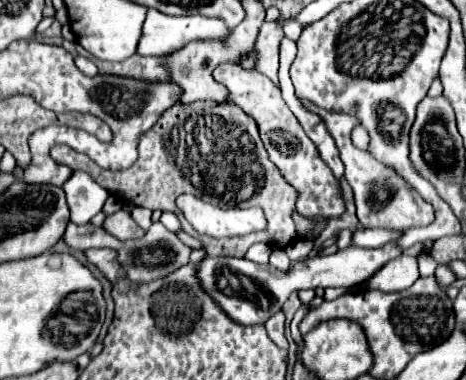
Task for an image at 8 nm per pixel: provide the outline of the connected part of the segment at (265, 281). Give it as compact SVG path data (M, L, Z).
M387 243L379 249L363 249L349 247L337 251L335 255L321 255L313 259L299 261L289 271L279 271L271 265L257 265L247 259L233 257L205 257L199 263L199 279L203 289L221 305L221 309L241 325L257 325L265 323L271 315L275 315L287 297L299 289L317 289L317 287L357 287L365 283L375 271L379 271L387 261L399 257L403 249L397 243Z

